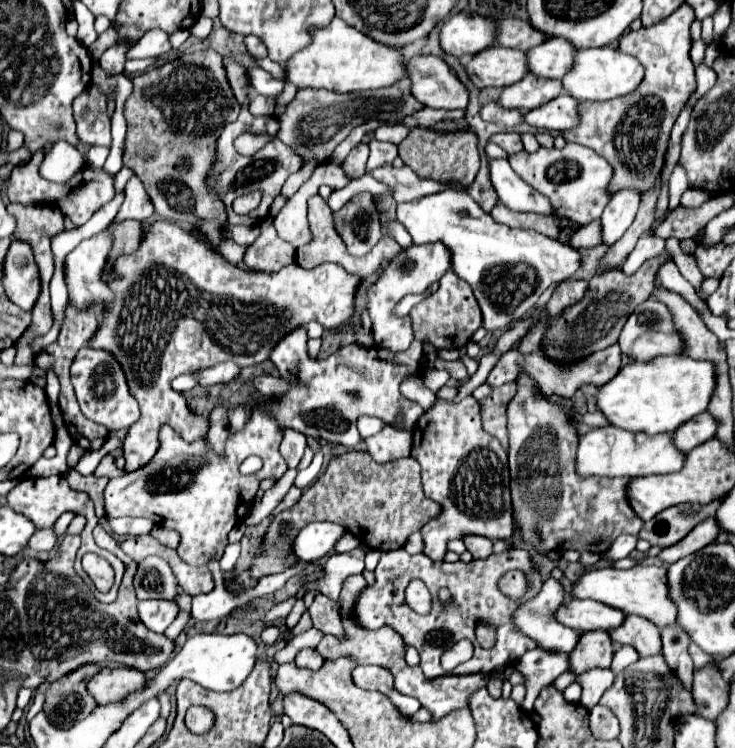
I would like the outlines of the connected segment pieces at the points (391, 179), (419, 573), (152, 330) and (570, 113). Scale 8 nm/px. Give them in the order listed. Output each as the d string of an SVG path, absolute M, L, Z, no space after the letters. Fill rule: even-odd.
M381 166L379 170L369 172L377 182L389 186L393 190L393 198L397 202L411 202L417 198L423 198L427 194L435 194L441 190L447 190L447 186L433 182L433 180L419 180L417 174L407 168L395 168L395 166Z
M403 548L401 550L393 550L393 552L383 552L383 558L379 560L377 568L375 568L375 584L367 586L363 590L363 594L359 594L359 598L355 598L355 606L353 606L353 618L359 626L367 628L367 630L377 630L381 626L391 626L395 632L399 632L403 636L405 646L413 646L419 656L421 656L421 670L425 676L435 678L435 676L443 676L445 670L439 664L441 654L445 652L445 648L451 648L455 642L459 642L461 638L469 638L475 646L473 658L459 664L455 670L451 670L451 674L473 674L473 672L485 672L491 674L497 666L507 666L509 662L513 664L517 658L521 658L527 650L535 648L535 642L531 642L531 638L525 638L521 632L517 632L513 628L513 610L521 604L519 600L511 600L507 598L497 582L509 572L509 570L519 570L527 576L527 592L525 592L525 600L533 598L539 590L541 590L541 576L537 570L533 570L533 564L529 560L527 550L507 550L503 554L491 554L485 560L471 560L469 564L465 562L431 562L425 554L409 554ZM411 580L423 580L425 586L431 592L431 608L441 608L439 600L437 600L437 592L443 586L451 588L453 594L453 602L447 608L447 616L439 614L417 614L415 610L411 610L405 602L405 588ZM479 622L489 622L495 632L497 632L497 642L491 650L483 650L477 644L475 638L475 626Z
M153 222L149 228L143 228L143 238L141 238L141 244L135 252L131 254L125 254L125 256L119 256L115 260L115 266L113 266L113 272L115 272L115 280L107 282L107 286L111 286L111 290L115 290L115 306L111 306L111 310L107 310L107 314L99 314L99 328L97 332L93 334L91 342L89 342L89 348L97 348L97 350L107 350L109 354L115 356L115 360L123 366L123 372L127 374L127 386L131 390L131 396L139 402L141 406L141 418L127 430L127 436L123 440L123 456L127 460L125 464L125 470L127 472L133 472L141 466L145 466L151 458L151 448L159 448L159 428L163 424L169 424L185 442L195 442L195 440L201 440L207 430L209 430L209 420L205 416L197 416L193 414L188 408L186 400L183 400L183 396L177 396L177 392L171 388L171 380L179 374L185 374L185 372L195 372L195 370L203 370L203 368L209 368L213 364L219 364L219 362L225 362L225 360L233 360L237 362L241 368L247 368L247 366L255 366L263 360L269 358L273 346L279 342L279 338L283 338L287 332L291 332L293 328L301 326L301 324L309 324L311 320L317 320L321 322L325 328L335 328L339 326L341 322L345 322L351 314L353 314L353 298L355 298L355 290L359 286L359 278L357 276L349 276L349 284L347 284L347 272L339 266L339 264L321 264L313 270L303 270L299 264L289 264L285 268L281 268L279 272L275 274L267 274L267 272L249 272L245 268L239 268L231 262L227 262L221 254L219 254L219 248L213 246L205 236L199 238L197 232L189 232L189 230L183 230L179 228L177 224L173 222Z
M561 92L551 102L525 112L523 120L529 126L541 128L541 130L557 130L557 132L561 132L561 130L573 128L579 122L577 120L577 100L571 98L569 94Z

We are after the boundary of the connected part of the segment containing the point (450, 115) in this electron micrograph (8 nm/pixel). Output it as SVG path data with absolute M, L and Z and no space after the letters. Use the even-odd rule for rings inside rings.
M421 108L419 112L411 114L409 118L403 118L399 120L397 124L405 124L409 128L415 128L415 126L433 126L437 124L439 120L455 120L455 122L461 122L465 120L465 110L433 110L433 108Z

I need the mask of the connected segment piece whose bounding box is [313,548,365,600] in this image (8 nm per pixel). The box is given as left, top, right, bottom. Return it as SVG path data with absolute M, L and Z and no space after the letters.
M353 548L351 552L345 552L345 554L339 554L339 552L333 552L323 570L325 570L325 578L319 580L317 584L313 584L315 588L319 588L327 598L331 600L337 600L339 598L339 592L341 592L341 584L347 576L351 574L361 574L365 569L365 554L361 548Z

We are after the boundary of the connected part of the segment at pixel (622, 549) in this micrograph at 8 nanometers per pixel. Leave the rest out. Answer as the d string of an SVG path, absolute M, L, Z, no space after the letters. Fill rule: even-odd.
M631 534L619 536L619 538L611 544L611 548L603 554L603 558L605 558L607 562L613 562L613 560L621 560L621 558L629 556L629 554L635 550L637 540L639 540L639 538L637 538L637 536L631 536Z

